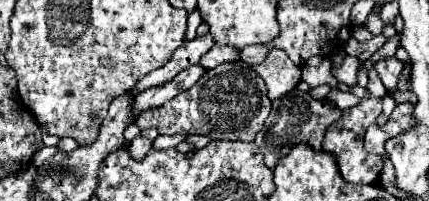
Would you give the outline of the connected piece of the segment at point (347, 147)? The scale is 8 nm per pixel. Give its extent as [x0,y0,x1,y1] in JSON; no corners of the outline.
[323,69,387,183]

